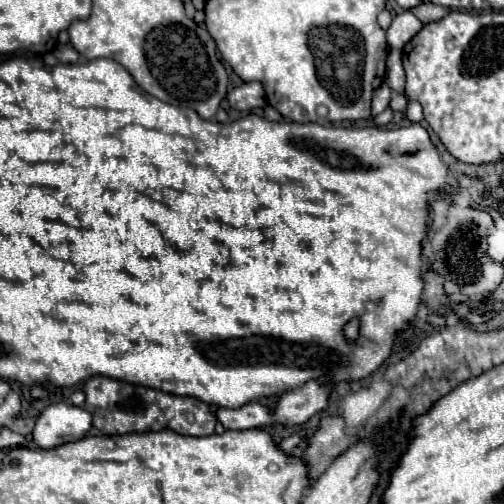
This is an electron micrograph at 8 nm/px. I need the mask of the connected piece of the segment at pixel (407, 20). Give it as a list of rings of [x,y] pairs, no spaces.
[[[404,11],[400,15],[394,17],[386,37],[388,37],[388,45],[392,49],[402,49],[418,31],[422,29],[422,23],[418,17],[414,17],[410,11]]]

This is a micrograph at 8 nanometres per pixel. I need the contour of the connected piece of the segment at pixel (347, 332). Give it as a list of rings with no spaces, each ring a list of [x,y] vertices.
[[[358,317],[350,319],[348,325],[344,327],[344,339],[346,339],[348,343],[354,343],[354,341],[358,339],[358,327],[360,327],[360,319],[358,319]]]

